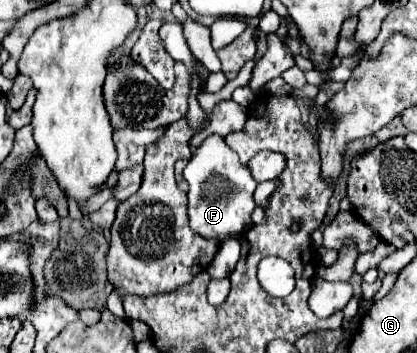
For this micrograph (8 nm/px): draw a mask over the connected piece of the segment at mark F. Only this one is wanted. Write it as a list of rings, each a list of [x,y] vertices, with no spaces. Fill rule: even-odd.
[[[209,135],[189,159],[183,171],[189,183],[189,227],[203,239],[213,239],[225,243],[227,239],[243,237],[245,231],[253,225],[251,213],[255,209],[253,193],[257,181],[253,179],[249,167],[239,163],[239,157],[225,145],[225,139],[219,135]]]

